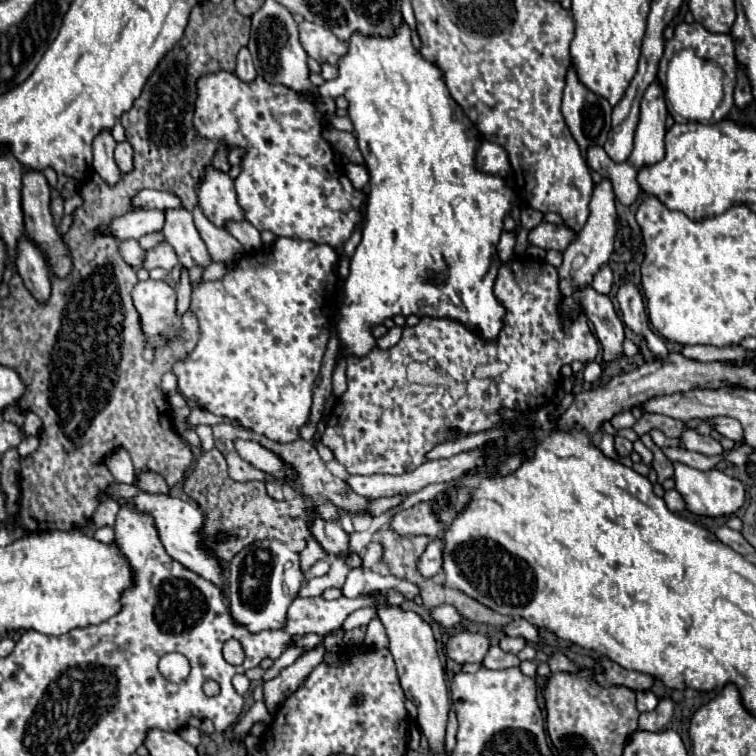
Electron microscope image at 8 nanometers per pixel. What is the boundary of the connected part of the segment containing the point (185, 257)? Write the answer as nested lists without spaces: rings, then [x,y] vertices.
[[[184,208],[166,210],[166,224],[164,224],[162,232],[166,236],[166,242],[172,244],[180,262],[186,268],[194,268],[194,266],[208,268],[212,264],[208,248],[194,226],[192,212],[188,212]]]

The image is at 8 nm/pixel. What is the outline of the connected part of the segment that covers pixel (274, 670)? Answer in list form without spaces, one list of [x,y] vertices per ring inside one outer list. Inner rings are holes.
[[[292,646],[292,648],[288,648],[276,662],[274,662],[274,666],[270,668],[270,670],[266,670],[266,674],[264,674],[264,680],[270,680],[270,678],[274,678],[282,668],[286,668],[286,666],[290,666],[290,664],[294,664],[304,652],[308,652],[308,650],[312,650],[312,648],[300,648],[300,646]]]

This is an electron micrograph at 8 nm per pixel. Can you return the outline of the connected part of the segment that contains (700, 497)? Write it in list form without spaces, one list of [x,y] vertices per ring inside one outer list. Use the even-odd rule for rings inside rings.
[[[674,464],[674,482],[686,502],[686,508],[698,516],[730,516],[742,508],[745,501],[746,488],[743,483],[716,468],[702,472],[686,464]]]

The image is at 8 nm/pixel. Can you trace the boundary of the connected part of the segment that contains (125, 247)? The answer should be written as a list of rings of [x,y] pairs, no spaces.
[[[124,240],[124,242],[120,244],[120,254],[122,254],[122,258],[124,258],[130,266],[134,266],[134,268],[140,268],[140,260],[144,260],[144,252],[146,252],[146,250],[142,250],[142,246],[140,246],[136,240]]]

